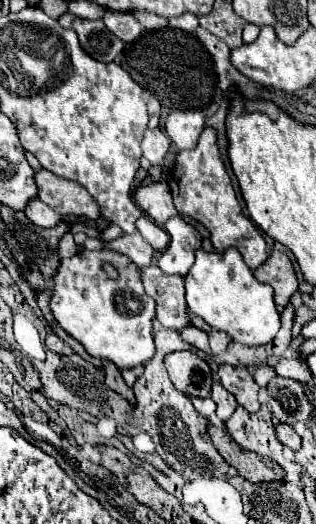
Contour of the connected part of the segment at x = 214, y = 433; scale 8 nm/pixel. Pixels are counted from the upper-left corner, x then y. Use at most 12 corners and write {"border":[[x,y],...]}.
{"border":[[223,427],[209,435],[223,459],[251,483],[285,481],[285,471],[241,449]]}

